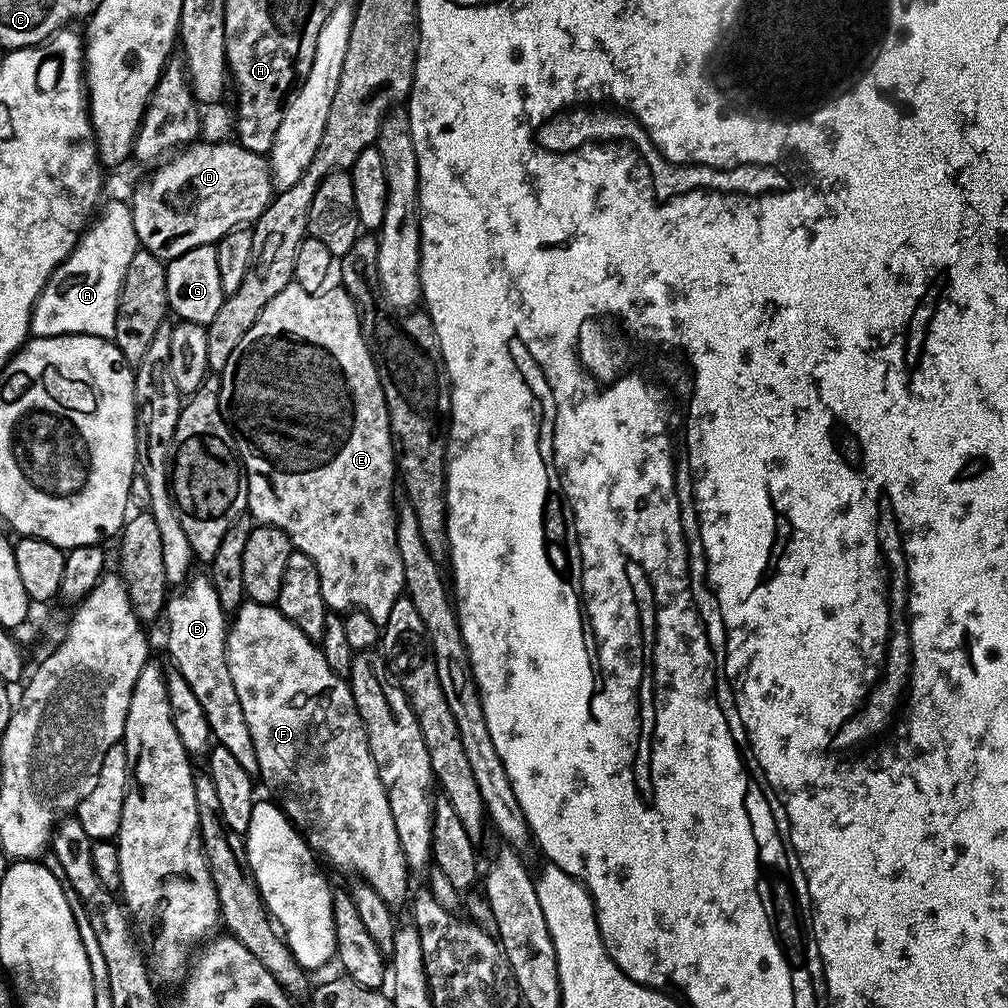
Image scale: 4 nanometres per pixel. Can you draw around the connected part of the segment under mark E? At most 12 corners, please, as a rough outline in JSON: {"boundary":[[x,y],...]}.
{"boundary":[[295,282],[218,373],[256,524],[322,598],[404,592],[380,375]]}

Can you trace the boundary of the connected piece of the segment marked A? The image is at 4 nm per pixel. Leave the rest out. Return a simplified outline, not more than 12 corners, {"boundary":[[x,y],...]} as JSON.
{"boundary":[[106,204],[38,294],[32,336],[112,340],[131,207]]}

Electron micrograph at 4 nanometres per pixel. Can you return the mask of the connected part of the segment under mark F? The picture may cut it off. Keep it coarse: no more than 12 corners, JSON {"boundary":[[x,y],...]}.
{"boundary":[[245,599],[226,662],[317,857],[409,895],[351,683]]}

